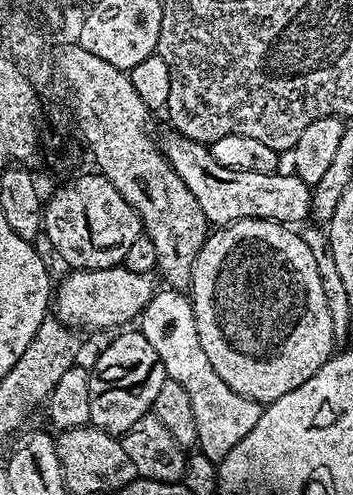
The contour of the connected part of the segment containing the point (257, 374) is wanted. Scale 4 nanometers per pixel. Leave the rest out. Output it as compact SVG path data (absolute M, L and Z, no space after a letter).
M246 218L218 227L206 235L203 246L199 250L191 269L191 281L193 280L191 301L194 319L198 326L198 334L201 335L204 355L213 364L215 362L218 368L216 371L230 383L236 385L245 393L260 394L265 398L282 396L291 390L295 390L295 386L307 382L307 378L311 378L311 374L318 372L335 352L335 347L333 348L335 333L332 326L332 314L329 309L329 293L326 281L321 281L321 272L317 269L317 260L313 257L308 242L303 237L296 236L291 229L284 228L284 226L286 226L284 223L278 222L276 219Z

